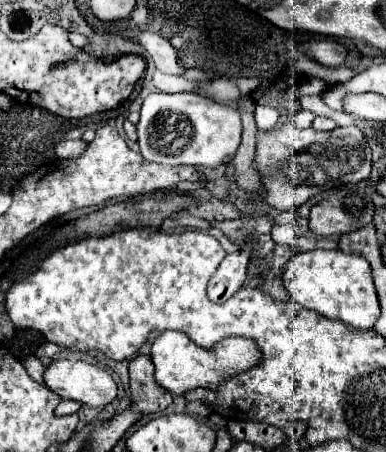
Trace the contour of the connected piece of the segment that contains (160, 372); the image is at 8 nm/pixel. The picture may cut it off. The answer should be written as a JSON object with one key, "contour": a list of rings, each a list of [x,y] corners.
{"contour":[[[166,330],[152,342],[150,358],[156,366],[154,380],[158,382],[158,386],[168,390],[170,394],[184,394],[194,388],[216,390],[224,376],[230,376],[240,370],[248,370],[248,368],[256,366],[260,354],[258,354],[256,344],[248,338],[230,338],[212,350],[204,350],[204,348],[196,346],[186,334],[182,334],[178,330]]]}

